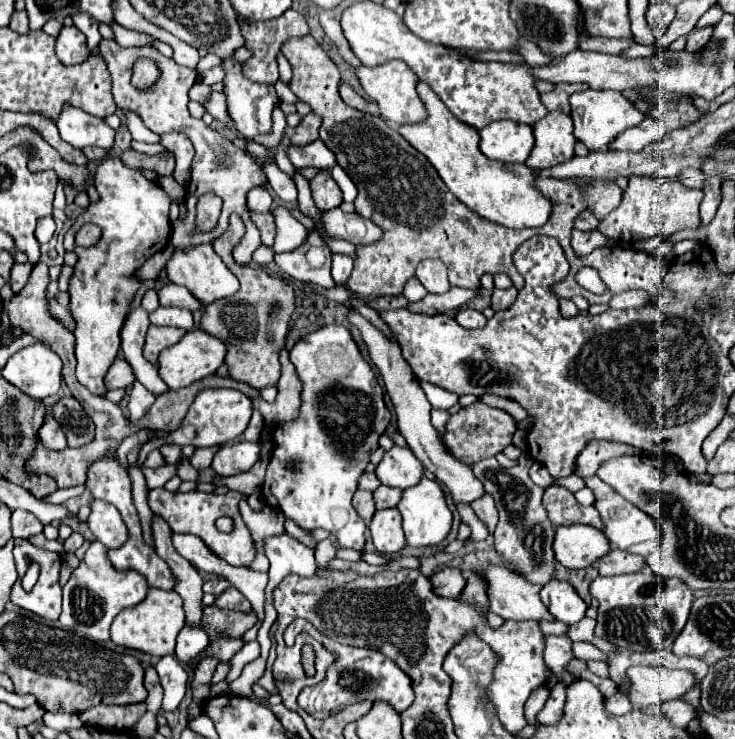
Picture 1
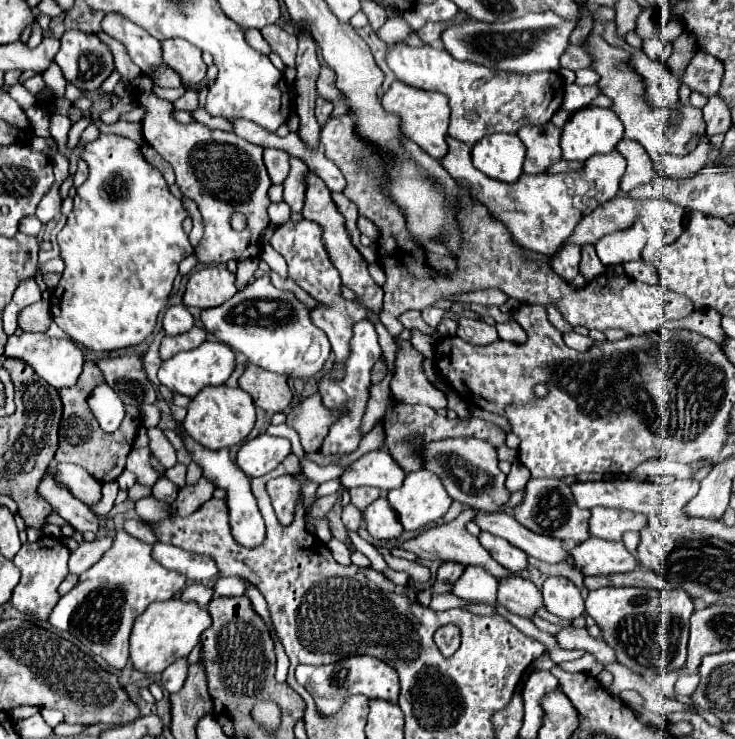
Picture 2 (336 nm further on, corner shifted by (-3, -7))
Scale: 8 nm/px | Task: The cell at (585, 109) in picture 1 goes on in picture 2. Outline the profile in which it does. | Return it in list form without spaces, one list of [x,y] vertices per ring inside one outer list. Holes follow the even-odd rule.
[[[586,106],[574,112],[562,128],[562,158],[584,162],[590,156],[612,152],[620,140],[620,118],[610,108]]]

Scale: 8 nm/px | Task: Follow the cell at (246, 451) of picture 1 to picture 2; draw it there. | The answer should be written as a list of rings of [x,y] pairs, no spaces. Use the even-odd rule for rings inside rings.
[[[260,434],[242,444],[236,466],[250,478],[264,476],[272,472],[290,454],[290,442],[286,438],[276,438]]]

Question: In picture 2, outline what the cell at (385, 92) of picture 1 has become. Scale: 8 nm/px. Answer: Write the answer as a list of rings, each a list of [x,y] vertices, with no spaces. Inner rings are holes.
[[[394,82],[382,96],[382,106],[386,108],[386,112],[394,114],[400,118],[400,130],[406,138],[410,138],[412,142],[416,142],[422,150],[426,150],[432,158],[440,160],[448,146],[446,146],[446,130],[448,130],[448,118],[450,118],[450,108],[448,108],[448,100],[444,94],[440,92],[424,92],[420,88],[412,88],[404,82]]]

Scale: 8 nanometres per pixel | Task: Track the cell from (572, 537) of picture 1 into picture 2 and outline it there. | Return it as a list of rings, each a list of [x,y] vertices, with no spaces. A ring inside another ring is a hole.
[[[588,538],[586,542],[570,550],[574,568],[584,576],[630,572],[636,568],[636,560],[622,542],[610,542],[600,538]]]

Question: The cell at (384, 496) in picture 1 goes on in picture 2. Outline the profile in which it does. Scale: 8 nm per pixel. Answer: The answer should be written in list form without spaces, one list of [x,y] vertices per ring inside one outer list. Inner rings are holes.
[[[352,488],[350,490],[350,498],[352,498],[352,504],[358,508],[358,510],[366,510],[368,504],[372,504],[376,498],[380,498],[382,492],[378,488]]]

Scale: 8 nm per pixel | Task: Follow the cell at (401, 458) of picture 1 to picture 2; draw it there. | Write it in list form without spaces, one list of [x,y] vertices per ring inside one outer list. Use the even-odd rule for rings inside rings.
[[[374,450],[350,464],[350,468],[342,474],[342,484],[346,488],[374,486],[382,492],[390,492],[404,484],[404,476],[406,472],[386,450]]]

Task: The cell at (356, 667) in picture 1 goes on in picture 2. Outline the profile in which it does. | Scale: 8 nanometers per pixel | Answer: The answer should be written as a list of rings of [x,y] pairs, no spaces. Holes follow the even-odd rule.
[[[350,656],[350,658],[344,658],[328,666],[300,664],[296,668],[296,680],[312,694],[318,712],[326,718],[334,716],[342,708],[346,698],[350,698],[352,694],[364,694],[368,698],[382,698],[392,704],[398,704],[398,694],[400,694],[398,672],[386,662],[372,658],[372,656]]]

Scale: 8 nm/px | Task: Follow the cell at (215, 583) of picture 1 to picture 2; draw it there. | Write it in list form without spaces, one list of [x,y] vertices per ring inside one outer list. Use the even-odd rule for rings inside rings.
[[[188,584],[186,588],[184,588],[184,592],[180,594],[180,598],[182,600],[194,600],[194,602],[198,602],[200,606],[208,606],[208,602],[212,600],[212,596],[214,596],[214,592],[212,592],[212,588],[210,586],[206,586],[206,584]]]

